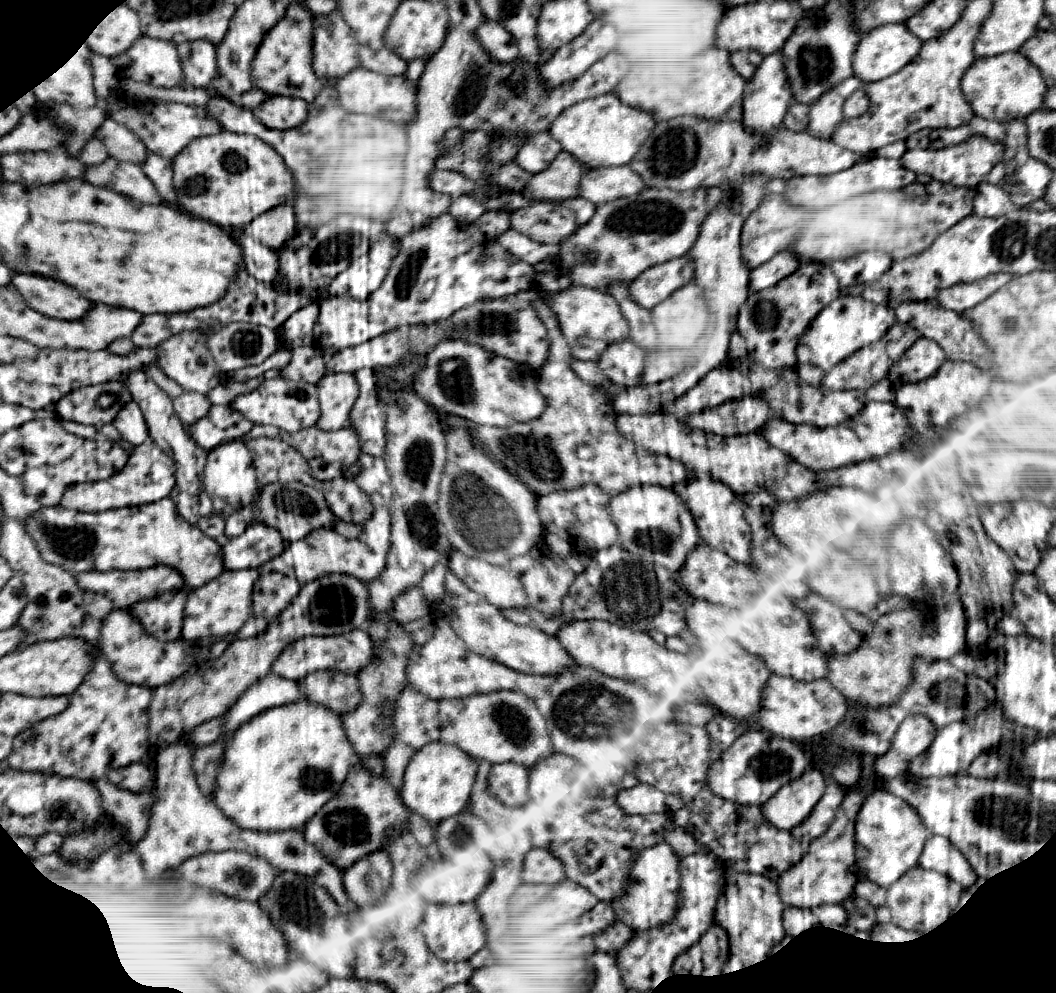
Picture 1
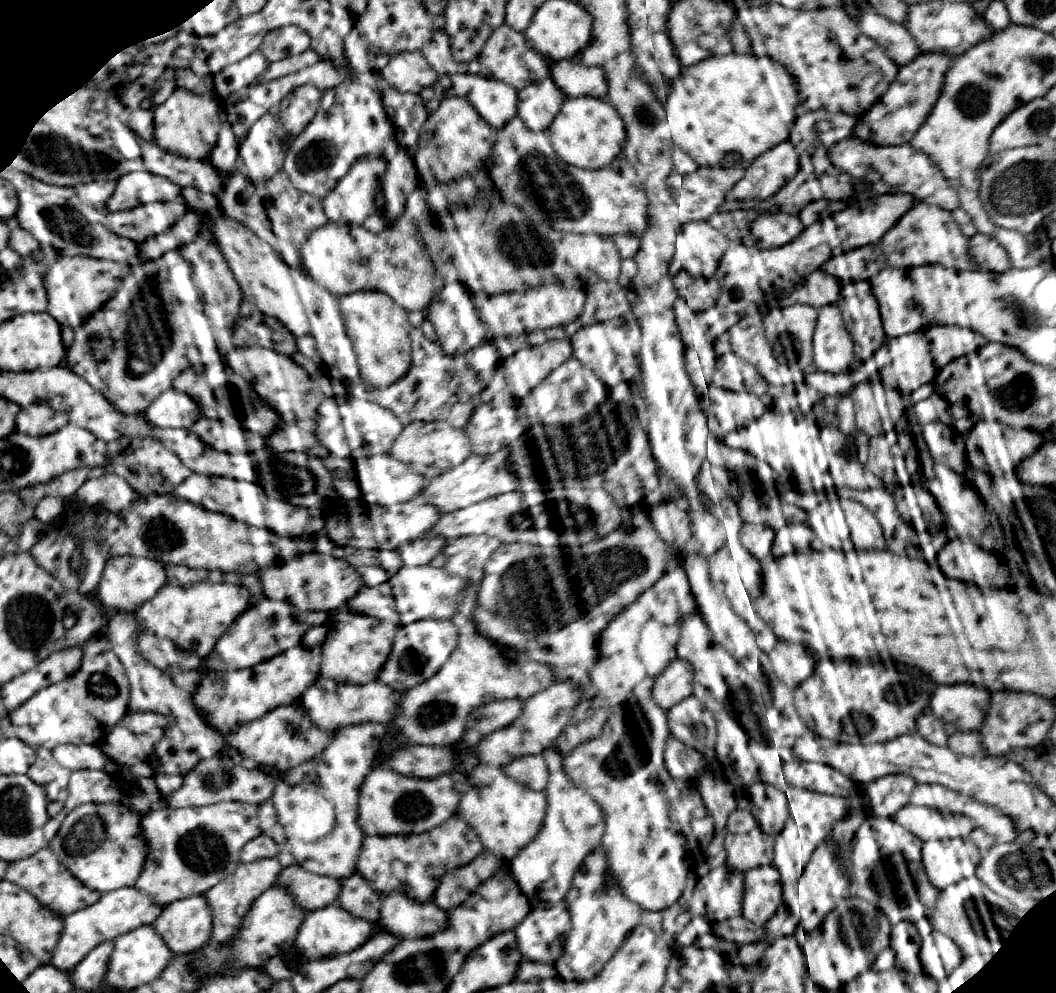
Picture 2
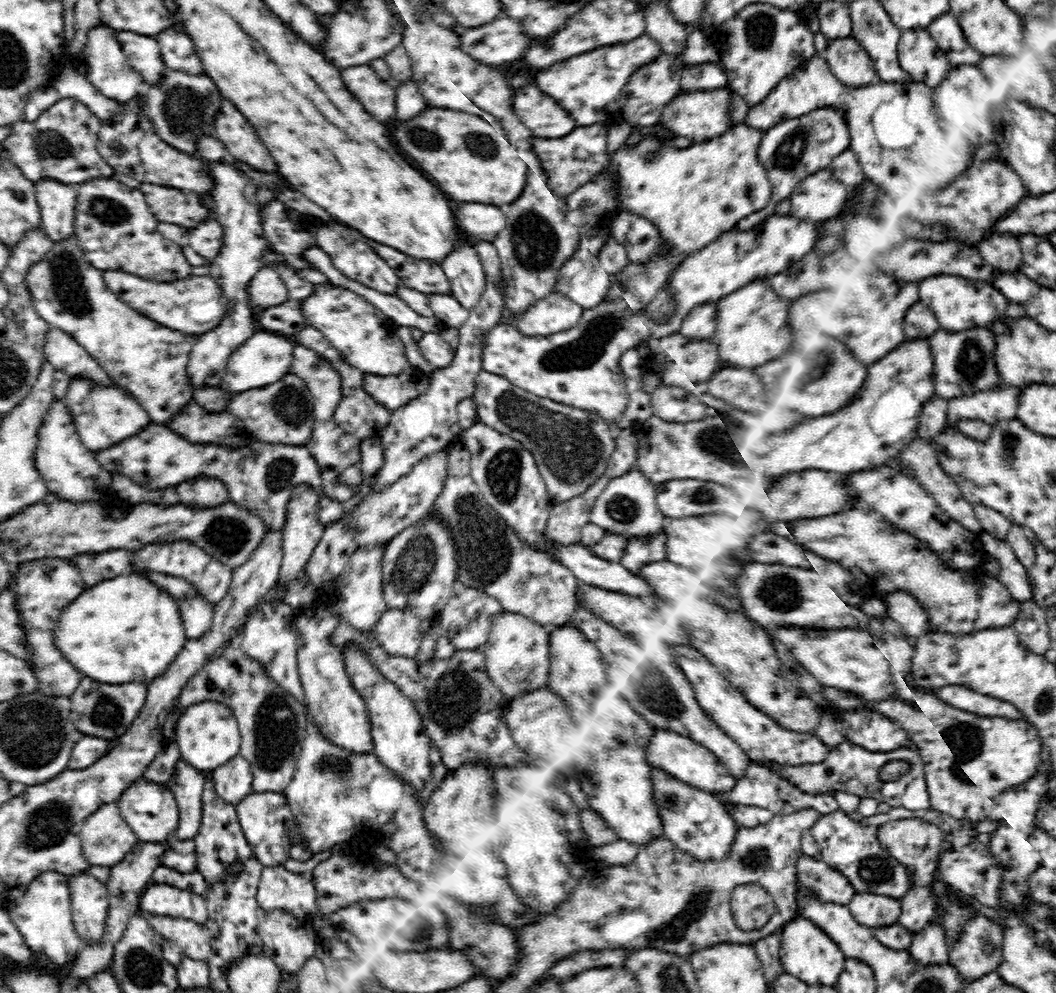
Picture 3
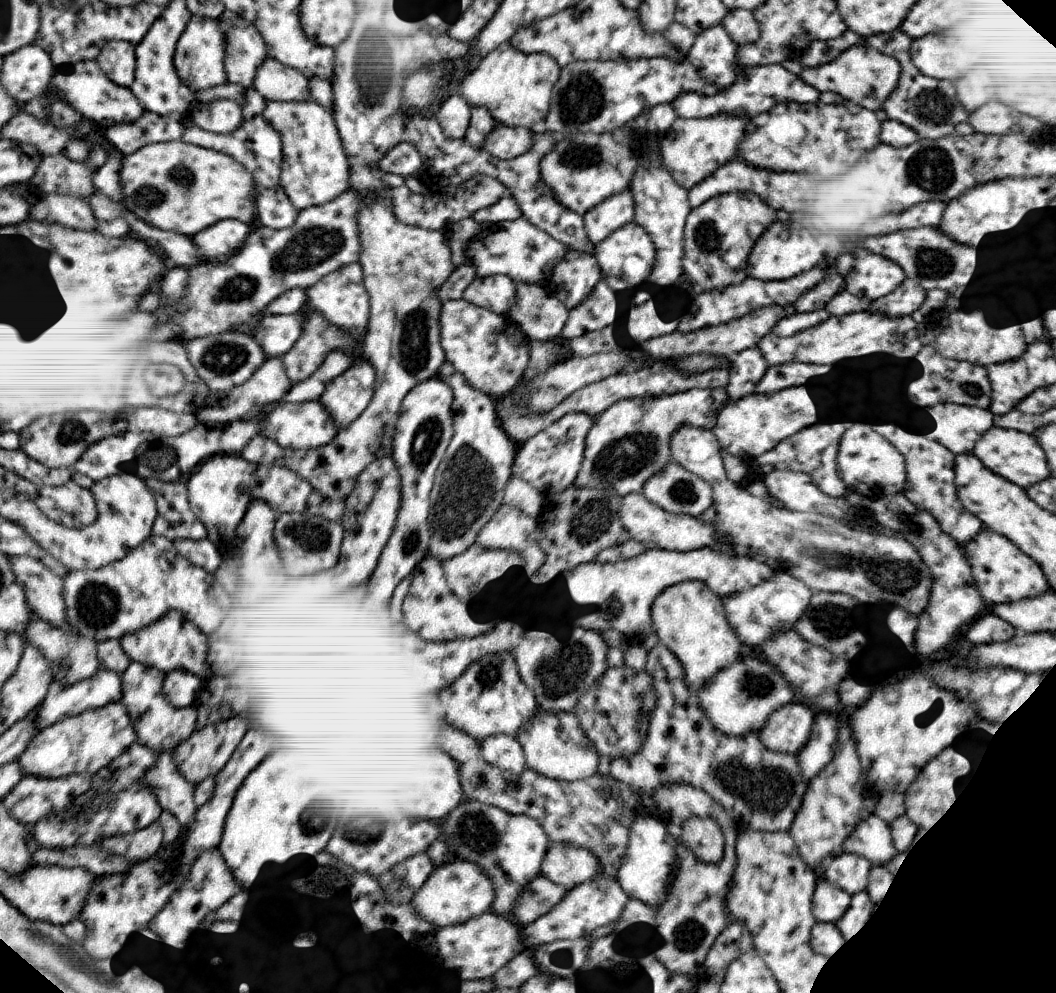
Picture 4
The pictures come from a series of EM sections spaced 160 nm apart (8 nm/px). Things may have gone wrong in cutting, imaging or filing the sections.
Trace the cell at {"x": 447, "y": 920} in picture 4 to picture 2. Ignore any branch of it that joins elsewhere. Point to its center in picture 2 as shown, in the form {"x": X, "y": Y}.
{"x": 560, "y": 27}

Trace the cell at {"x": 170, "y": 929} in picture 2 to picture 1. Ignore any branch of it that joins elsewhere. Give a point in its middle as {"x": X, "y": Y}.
{"x": 884, "y": 52}

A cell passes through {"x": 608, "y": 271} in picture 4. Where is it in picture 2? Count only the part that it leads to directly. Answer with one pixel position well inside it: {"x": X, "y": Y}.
{"x": 353, "y": 652}

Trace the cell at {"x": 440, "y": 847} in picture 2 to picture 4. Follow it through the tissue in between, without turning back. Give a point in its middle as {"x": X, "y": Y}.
{"x": 597, "y": 27}

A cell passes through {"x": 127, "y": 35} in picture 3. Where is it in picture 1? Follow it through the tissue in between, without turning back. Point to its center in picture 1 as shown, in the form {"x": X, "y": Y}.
{"x": 5, "y": 312}

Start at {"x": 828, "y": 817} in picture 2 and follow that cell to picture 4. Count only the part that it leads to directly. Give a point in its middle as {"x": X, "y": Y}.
{"x": 200, "y": 63}

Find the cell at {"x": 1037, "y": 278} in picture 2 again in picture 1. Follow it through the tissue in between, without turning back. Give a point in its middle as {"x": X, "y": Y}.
{"x": 134, "y": 538}

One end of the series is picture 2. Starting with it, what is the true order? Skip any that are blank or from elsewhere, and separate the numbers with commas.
2, 3, 1, 4

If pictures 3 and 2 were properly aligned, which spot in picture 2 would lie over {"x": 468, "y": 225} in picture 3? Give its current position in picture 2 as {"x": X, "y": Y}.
{"x": 798, "y": 644}

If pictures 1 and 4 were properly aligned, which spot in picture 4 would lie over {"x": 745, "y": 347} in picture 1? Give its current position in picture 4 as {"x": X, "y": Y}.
{"x": 695, "y": 269}

